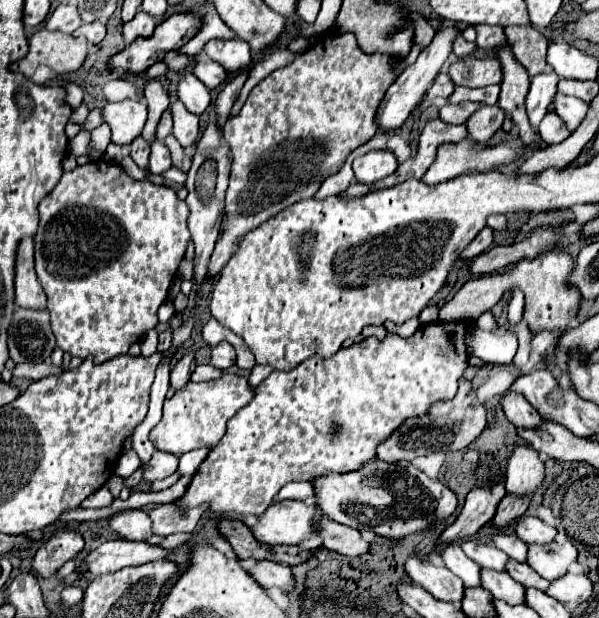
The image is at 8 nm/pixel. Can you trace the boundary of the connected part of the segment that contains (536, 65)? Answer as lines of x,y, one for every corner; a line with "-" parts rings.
511,26
505,28
507,40
513,44
511,50
515,58
525,66
529,76
537,76
545,70
545,52
547,52
547,38
535,30
533,26

